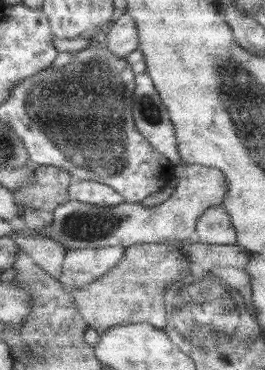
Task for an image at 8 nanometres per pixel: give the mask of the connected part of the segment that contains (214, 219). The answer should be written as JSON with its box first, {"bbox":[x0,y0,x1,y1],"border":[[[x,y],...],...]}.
{"bbox":[195,206,237,245],"border":[[[223,206],[208,207],[195,225],[198,241],[215,245],[233,245],[237,235],[229,214]]]}

